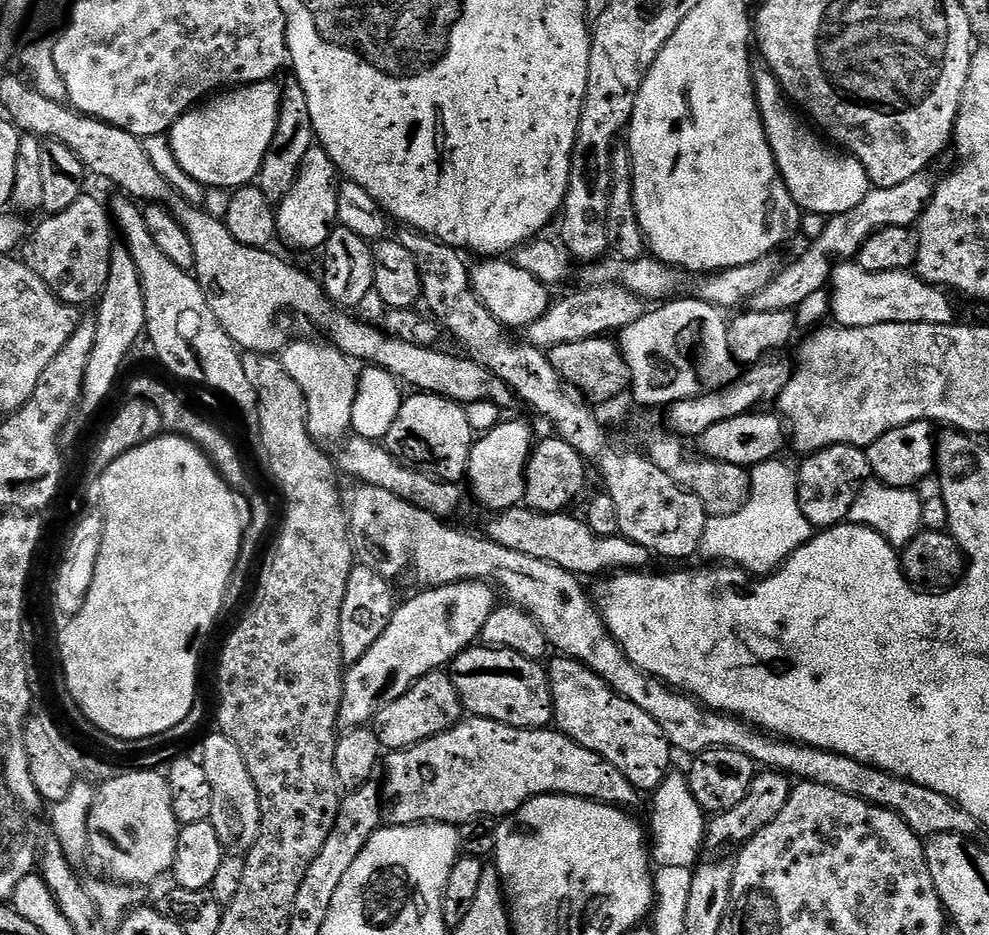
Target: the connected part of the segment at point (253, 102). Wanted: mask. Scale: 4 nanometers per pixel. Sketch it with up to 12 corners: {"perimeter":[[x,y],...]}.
{"perimeter":[[275,79],[221,91],[170,133],[186,175],[257,179],[278,122]]}

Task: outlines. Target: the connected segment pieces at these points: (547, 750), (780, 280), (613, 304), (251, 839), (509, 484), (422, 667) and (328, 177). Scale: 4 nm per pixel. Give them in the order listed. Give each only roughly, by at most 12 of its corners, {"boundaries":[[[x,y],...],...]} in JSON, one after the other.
{"boundaries":[[[461,719],[387,753],[389,825],[503,818],[536,796],[632,806],[559,730]],[[925,170],[869,187],[747,307],[791,312],[825,291],[870,234],[911,229],[936,189]],[[589,284],[551,303],[527,343],[619,334],[646,300],[622,284]],[[204,740],[210,822],[225,849],[258,842],[262,806],[242,750]],[[501,419],[466,480],[489,513],[524,504],[531,426]],[[463,580],[397,607],[345,671],[344,728],[480,640],[497,589]],[[305,156],[275,209],[279,235],[323,249],[337,227],[336,163]]]}

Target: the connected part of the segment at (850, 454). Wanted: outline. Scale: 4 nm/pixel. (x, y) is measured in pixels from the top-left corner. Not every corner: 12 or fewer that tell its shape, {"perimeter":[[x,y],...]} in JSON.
{"perimeter":[[849,444],[798,468],[813,529],[843,524],[869,483],[868,453]]}

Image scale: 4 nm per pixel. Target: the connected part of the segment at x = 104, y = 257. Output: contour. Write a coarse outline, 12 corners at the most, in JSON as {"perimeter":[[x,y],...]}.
{"perimeter":[[80,195],[27,241],[26,263],[85,306],[108,285],[110,208]]}

